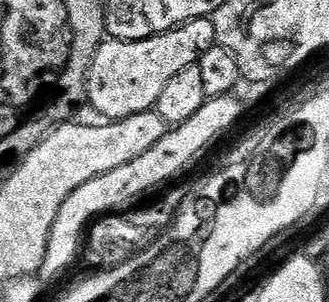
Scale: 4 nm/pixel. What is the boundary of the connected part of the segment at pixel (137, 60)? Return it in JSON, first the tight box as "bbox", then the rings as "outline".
{"bbox":[88,17,216,121],"outline":[[[208,17],[191,19],[171,31],[160,33],[151,39],[139,39],[138,41],[106,39],[102,41],[99,51],[89,68],[88,104],[90,106],[93,104],[94,111],[105,116],[102,118],[115,121],[121,121],[131,115],[148,113],[156,106],[159,94],[163,92],[165,84],[175,75],[179,75],[179,71],[184,71],[186,67],[196,65],[200,57],[207,55],[207,51],[211,51],[211,47],[216,44],[215,27]]]}

